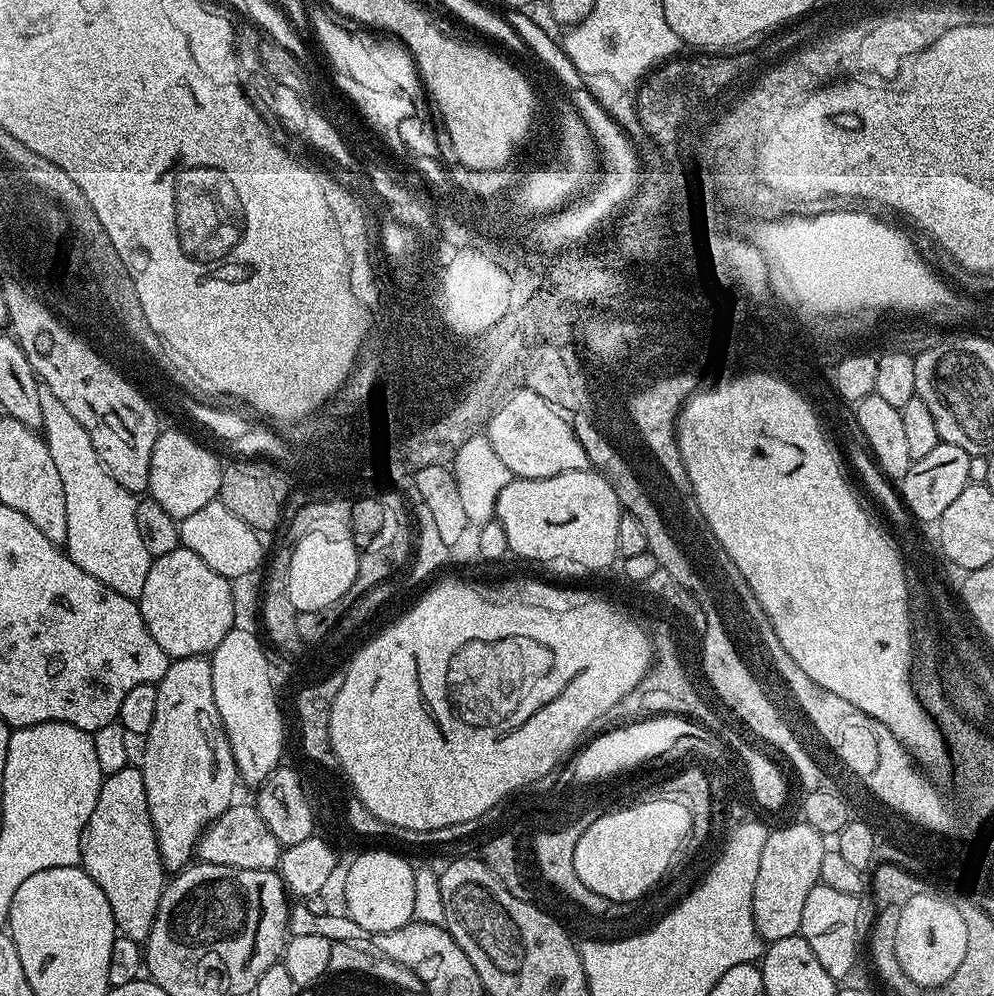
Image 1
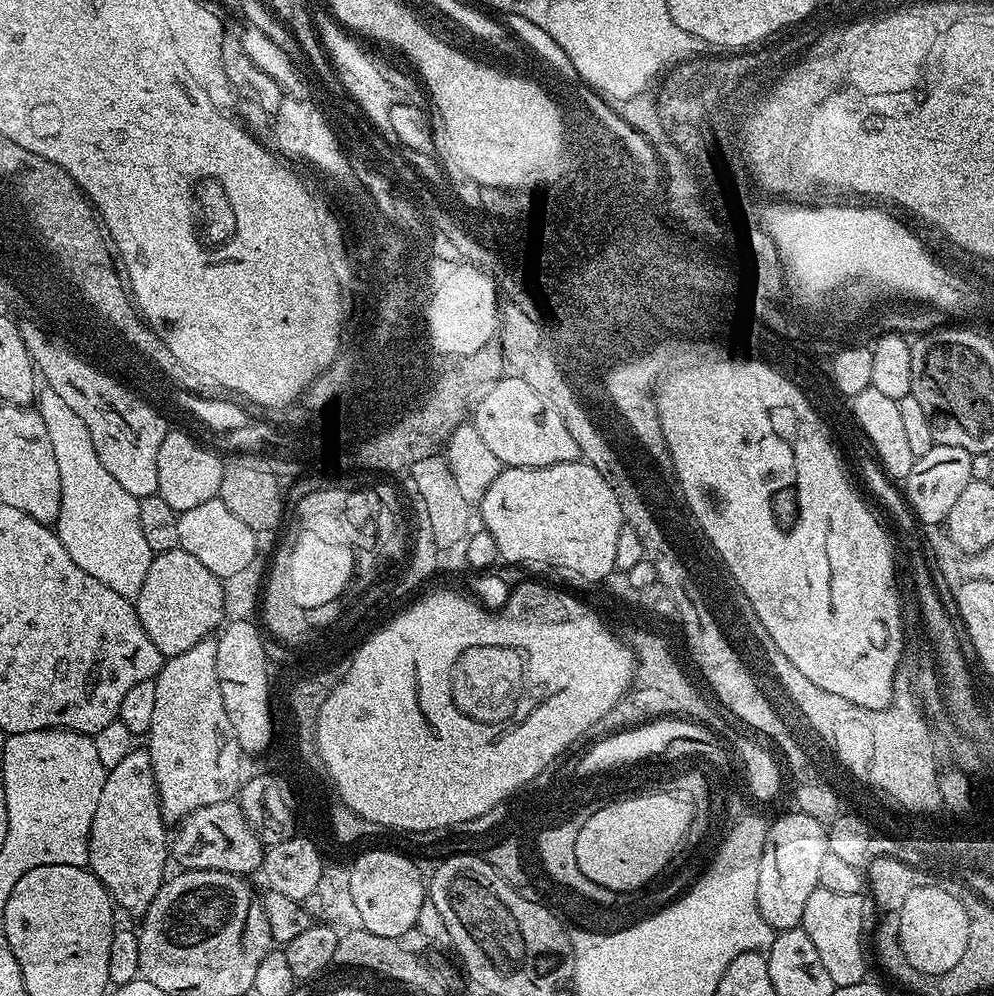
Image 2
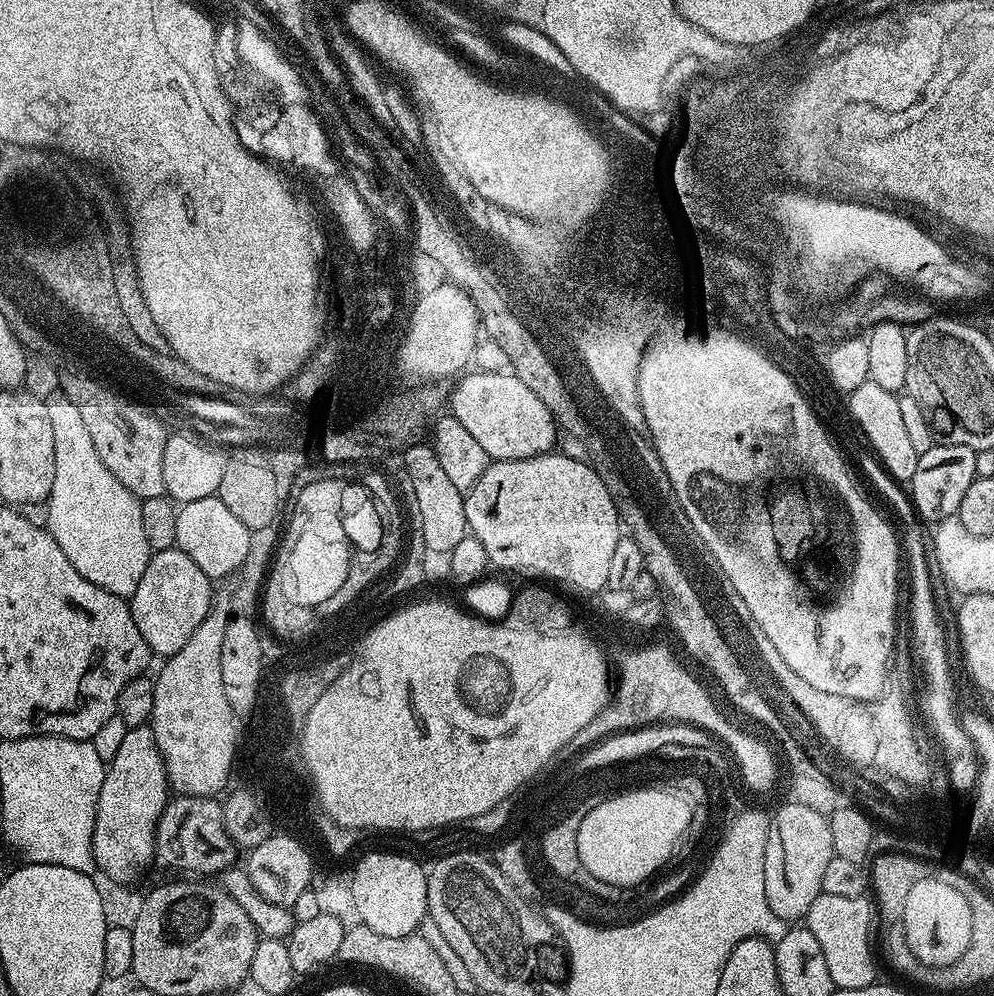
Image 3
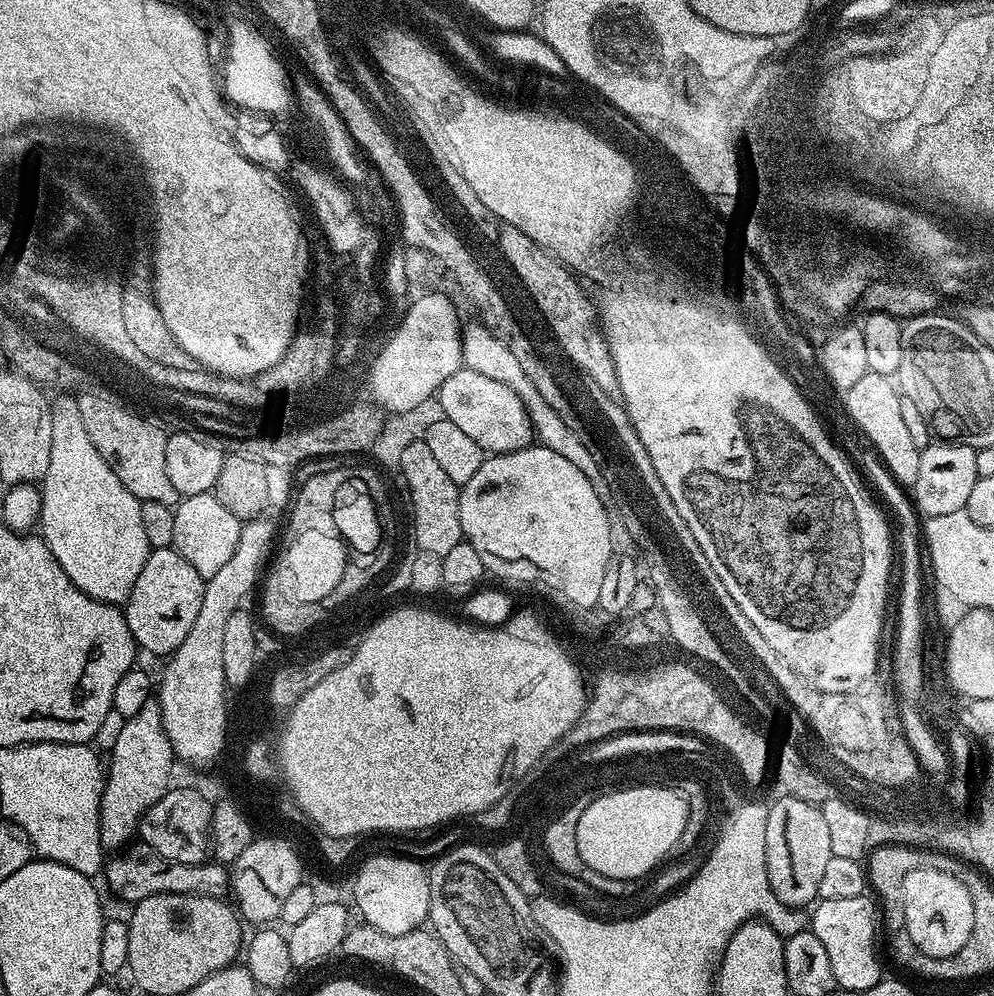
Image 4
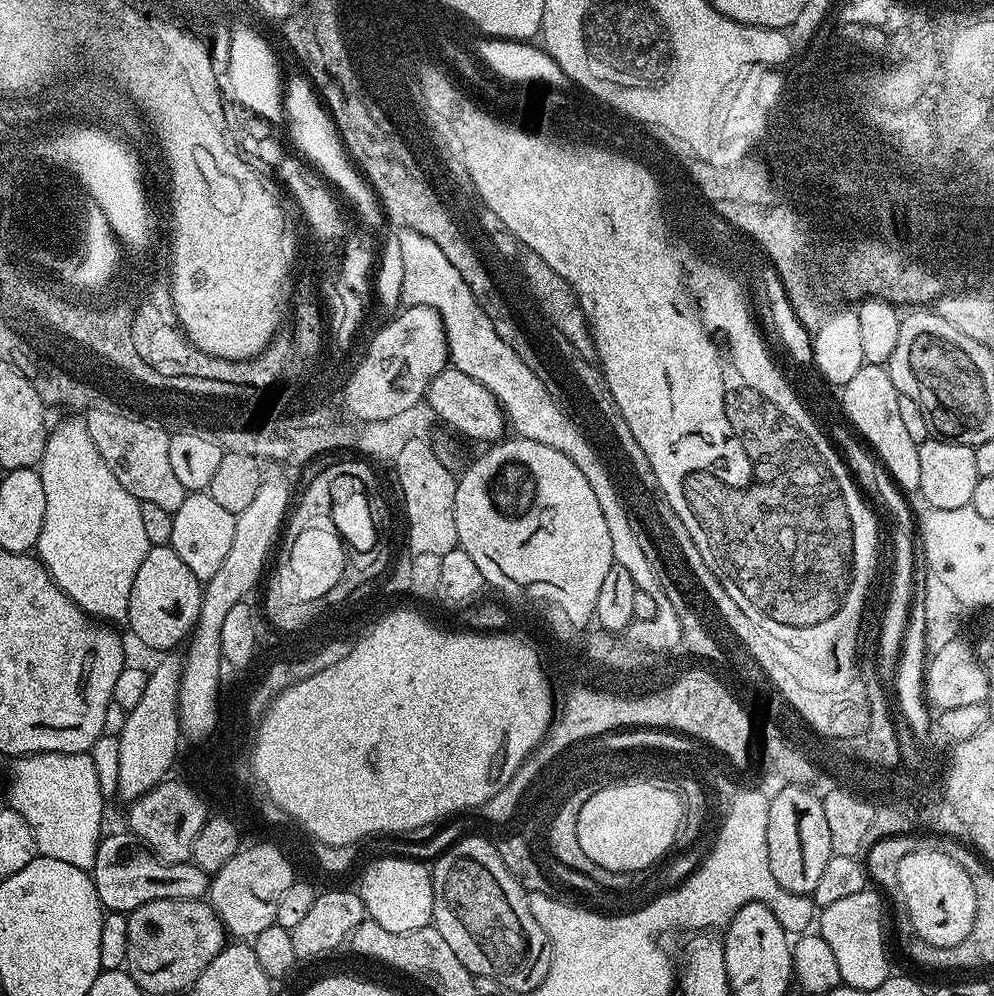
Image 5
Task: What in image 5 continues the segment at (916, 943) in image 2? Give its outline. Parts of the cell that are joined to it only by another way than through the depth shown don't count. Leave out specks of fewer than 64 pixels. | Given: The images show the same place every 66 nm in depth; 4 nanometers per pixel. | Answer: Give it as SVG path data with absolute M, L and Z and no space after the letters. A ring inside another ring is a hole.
M920 848L914 853L906 853L898 864L898 886L899 895L904 898L903 907L907 909L914 930L932 946L953 948L958 942L962 942L962 938L970 934L976 918L974 885L970 874L966 874L966 870L958 860L944 853L938 853L934 848Z

